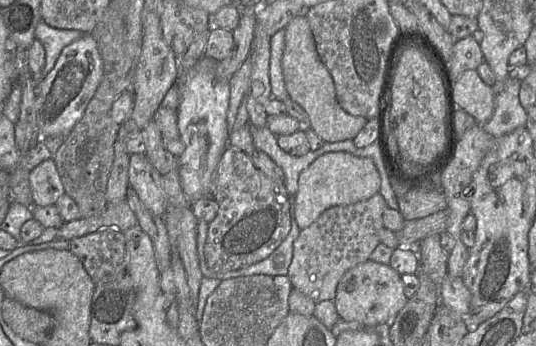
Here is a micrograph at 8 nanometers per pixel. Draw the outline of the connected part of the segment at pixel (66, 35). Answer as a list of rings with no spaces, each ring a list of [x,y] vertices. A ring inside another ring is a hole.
[[[40,21],[35,29],[35,39],[41,41],[45,49],[45,64],[42,77],[49,73],[64,47],[81,38],[84,32],[72,29],[59,29]]]

